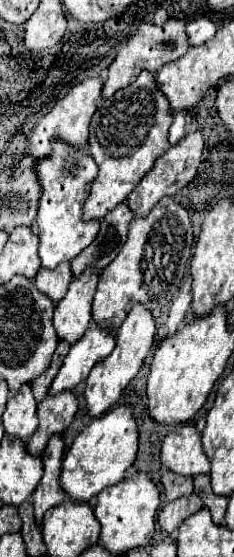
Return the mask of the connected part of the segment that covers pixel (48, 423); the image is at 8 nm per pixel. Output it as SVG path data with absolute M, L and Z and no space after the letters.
M62 392L58 396L46 396L44 402L38 404L40 426L26 444L28 454L40 456L52 436L64 434L66 428L72 424L76 410L78 410L78 400L72 392Z

